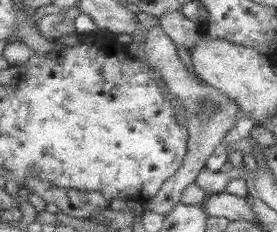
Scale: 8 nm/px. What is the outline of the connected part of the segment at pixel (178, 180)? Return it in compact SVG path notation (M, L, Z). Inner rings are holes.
M159 23L156 26L150 27L147 30L146 40L147 45L142 50L134 45L127 46L128 50L132 55L137 55L137 60L148 57L149 59L146 63L156 66L160 76L170 86L170 90L184 102L184 106L186 106L186 118L188 118L188 129L191 135L188 155L184 159L184 165L180 167L176 175L173 175L172 178L164 183L163 189L159 191L155 198L142 204L143 214L152 211L165 216L180 204L182 195L184 195L184 189L190 183L195 183L200 172L206 167L210 155L216 151L216 147L229 141L233 135L235 124L240 118L240 107L224 91L220 91L220 89L205 82L198 83L199 77L194 72L188 73L186 65L176 55L178 53L176 43L166 34L166 30L164 30L162 24Z

